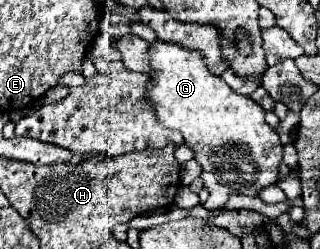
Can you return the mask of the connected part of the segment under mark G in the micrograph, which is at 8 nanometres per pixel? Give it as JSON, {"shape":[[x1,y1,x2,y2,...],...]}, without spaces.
{"shape":[[167,41,149,43,149,103,157,119,167,129,179,129,185,145,193,149,195,161,203,167,201,179,209,189,207,209,221,207,229,195,253,195,261,187,277,181,281,163,281,141,265,121,265,109,249,95,235,93,219,75,209,73,201,53,171,45]]}

